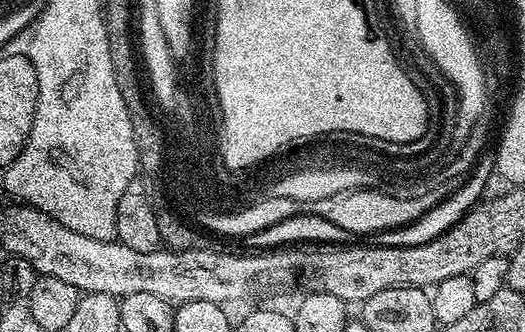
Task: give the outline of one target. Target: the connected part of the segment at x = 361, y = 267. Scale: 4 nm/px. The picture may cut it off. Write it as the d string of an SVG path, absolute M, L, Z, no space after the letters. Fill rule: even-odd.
M460 224L452 226L432 241L407 247L350 247L324 255L304 255L301 265L312 271L318 271L322 283L321 288L340 297L347 304L360 305L373 294L393 287L433 288L435 283L445 281L448 277L468 275L476 269L475 263L470 263L470 257L460 249Z

